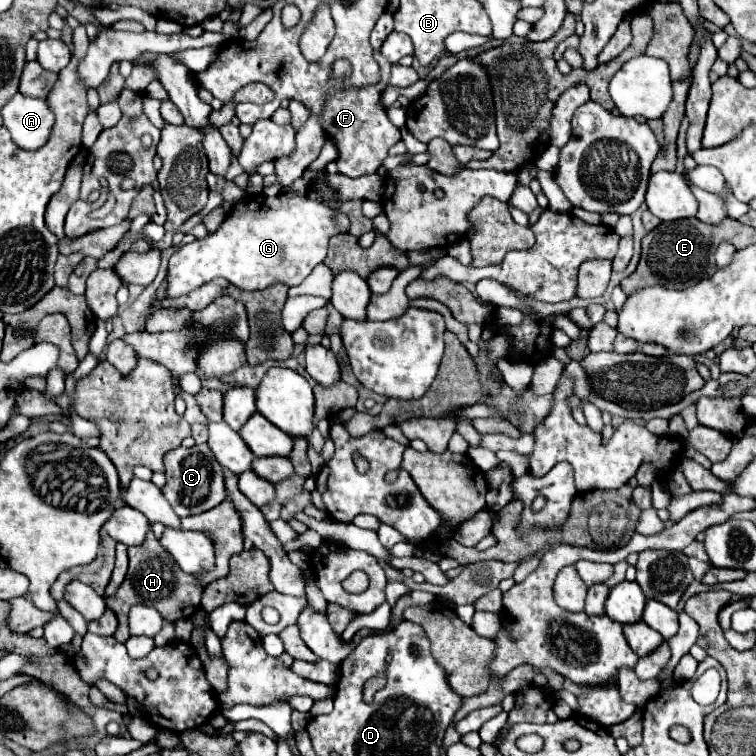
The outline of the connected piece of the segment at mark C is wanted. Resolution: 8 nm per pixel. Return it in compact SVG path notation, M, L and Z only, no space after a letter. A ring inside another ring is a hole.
M206 443L194 445L190 449L178 447L174 451L168 451L168 455L164 457L164 465L166 465L168 475L166 475L166 485L162 487L162 491L178 517L210 511L212 507L216 507L224 501L224 497L226 497L224 469L220 467L220 463L216 463L216 457L212 455L212 451Z

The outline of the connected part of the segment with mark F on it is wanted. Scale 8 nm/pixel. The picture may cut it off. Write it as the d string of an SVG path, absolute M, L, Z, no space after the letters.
M374 51L374 59L380 65L380 81L372 87L350 87L336 95L328 95L328 103L324 103L324 111L320 115L326 137L332 139L340 149L336 165L338 171L346 177L376 173L380 163L388 157L388 149L400 141L400 129L390 123L386 109L380 105L380 97L388 85L392 65L380 55L380 51Z

